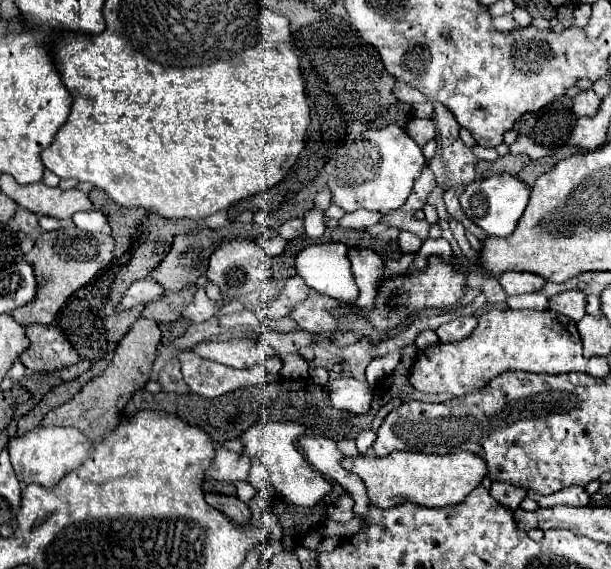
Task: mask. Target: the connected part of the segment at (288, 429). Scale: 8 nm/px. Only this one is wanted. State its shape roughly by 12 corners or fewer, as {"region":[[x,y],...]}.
{"region":[[260,422],[242,434],[288,502],[308,508],[332,484],[298,442],[300,422]]}

